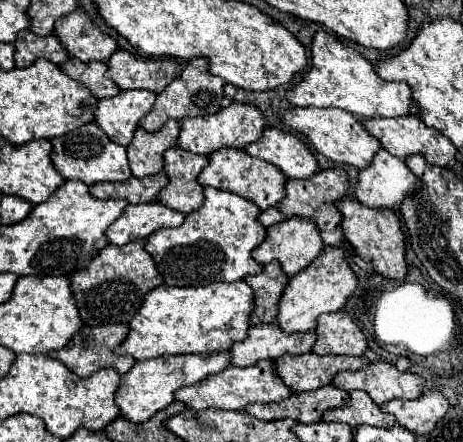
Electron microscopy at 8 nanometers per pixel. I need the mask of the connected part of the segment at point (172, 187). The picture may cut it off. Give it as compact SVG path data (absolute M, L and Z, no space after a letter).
M171 147L163 153L163 171L169 177L169 185L157 195L157 201L179 213L191 213L201 207L203 187L197 183L197 175L209 163L207 157Z

